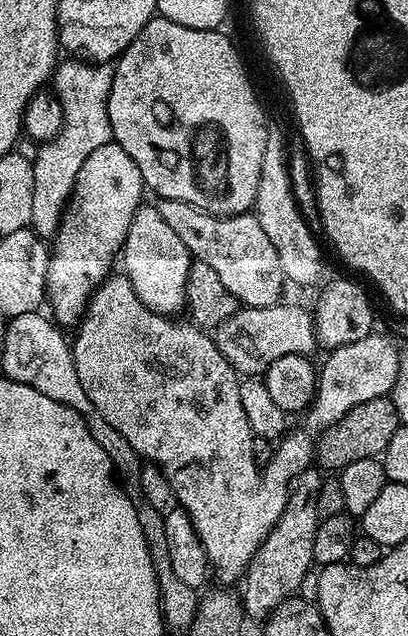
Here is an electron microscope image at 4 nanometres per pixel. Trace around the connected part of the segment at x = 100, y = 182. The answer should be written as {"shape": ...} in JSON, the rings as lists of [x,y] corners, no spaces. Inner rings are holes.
{"shape":[[[115,140],[107,142],[102,148],[92,152],[86,158],[86,164],[82,164],[64,216],[60,220],[60,230],[51,243],[48,260],[46,302],[49,307],[52,305],[53,315],[60,314],[61,323],[75,323],[78,316],[87,308],[94,291],[113,273],[112,265],[115,262],[117,265],[118,255],[124,248],[126,232],[130,228],[130,220],[142,204],[143,198],[140,197],[143,194],[146,194],[146,187],[142,180],[142,172],[138,172],[138,164],[130,160],[130,152],[126,152],[126,148],[122,148]]]}

